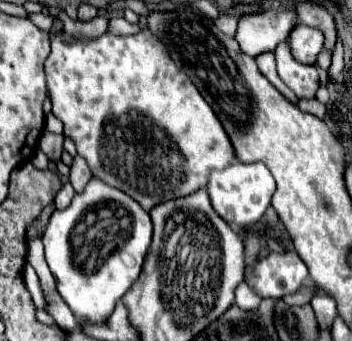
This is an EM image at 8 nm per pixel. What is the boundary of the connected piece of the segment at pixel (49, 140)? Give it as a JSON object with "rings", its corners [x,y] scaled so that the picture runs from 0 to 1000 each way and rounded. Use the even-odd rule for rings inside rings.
{"rings":[[[122,384],[116,408],[111,408],[111,437],[145,472],[168,472],[173,466],[173,449],[179,449],[179,396],[156,396],[145,384]]]}

